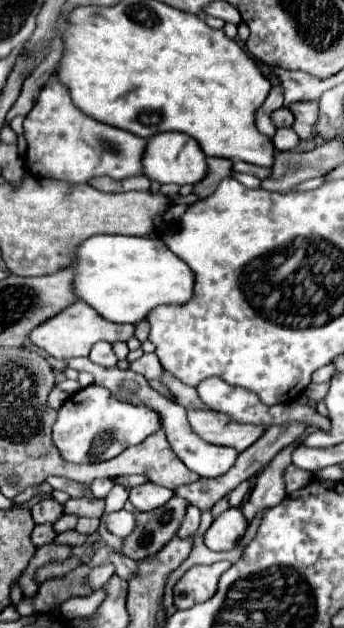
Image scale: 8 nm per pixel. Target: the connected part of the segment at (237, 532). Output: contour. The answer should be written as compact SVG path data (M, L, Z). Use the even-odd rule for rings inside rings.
M230 507L212 521L208 531L204 533L204 543L212 551L230 551L238 545L246 527L248 521L244 521L240 509Z

